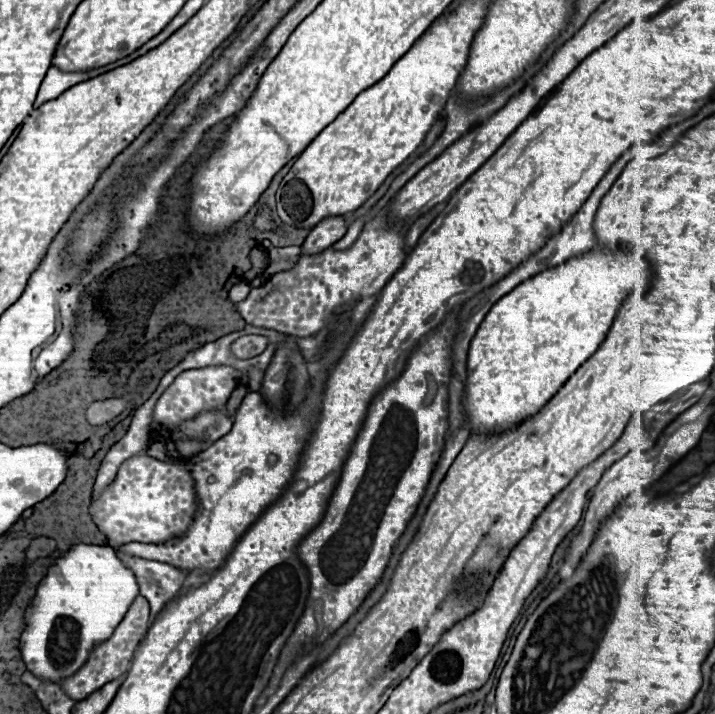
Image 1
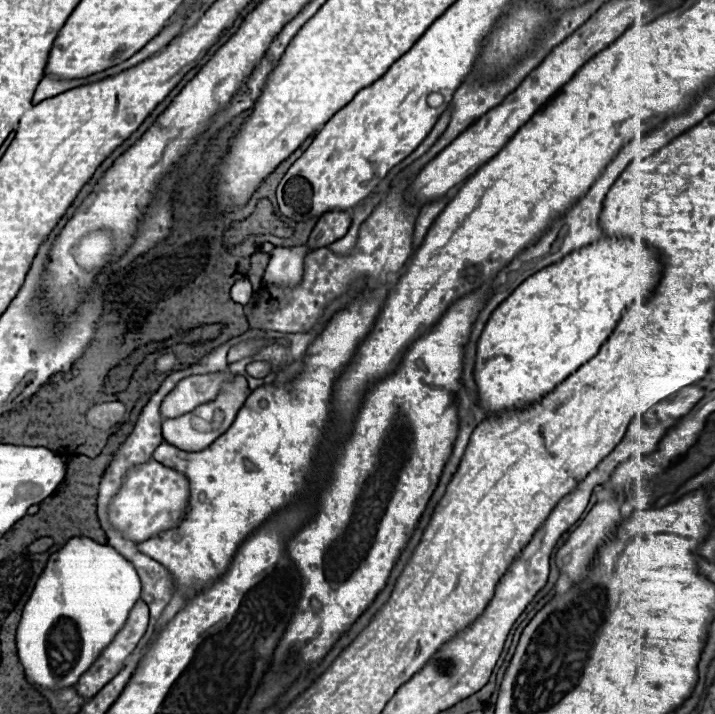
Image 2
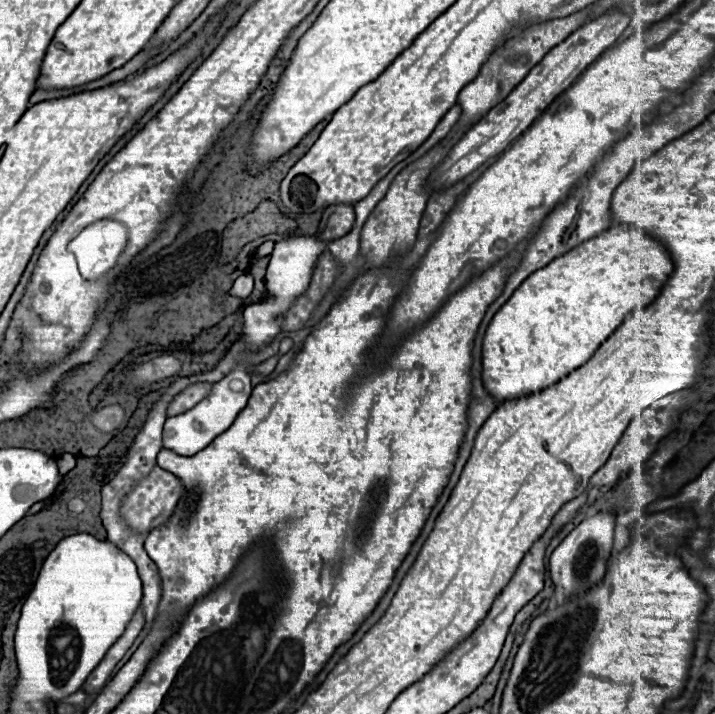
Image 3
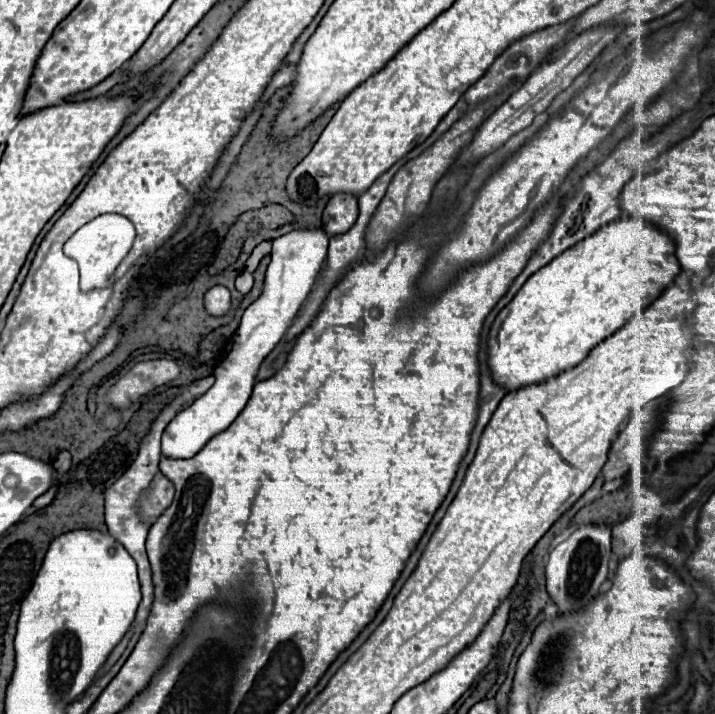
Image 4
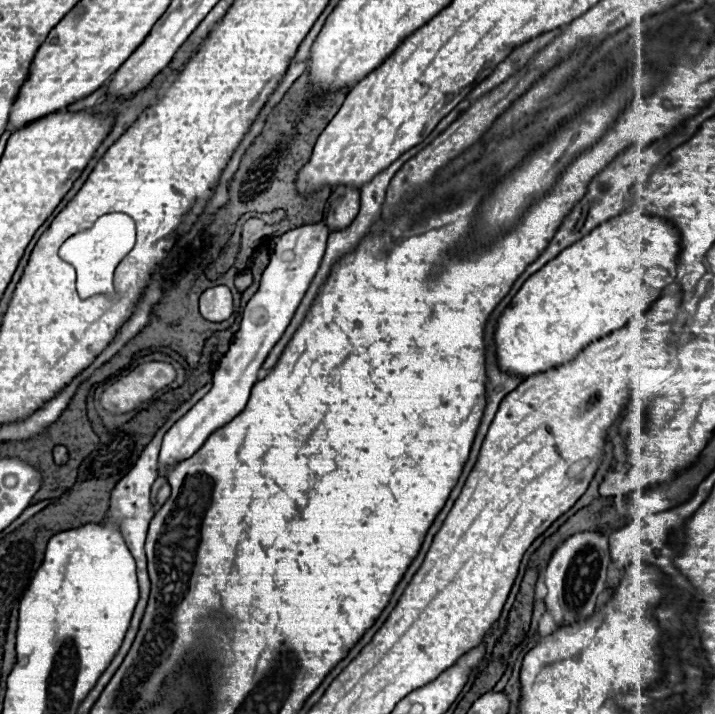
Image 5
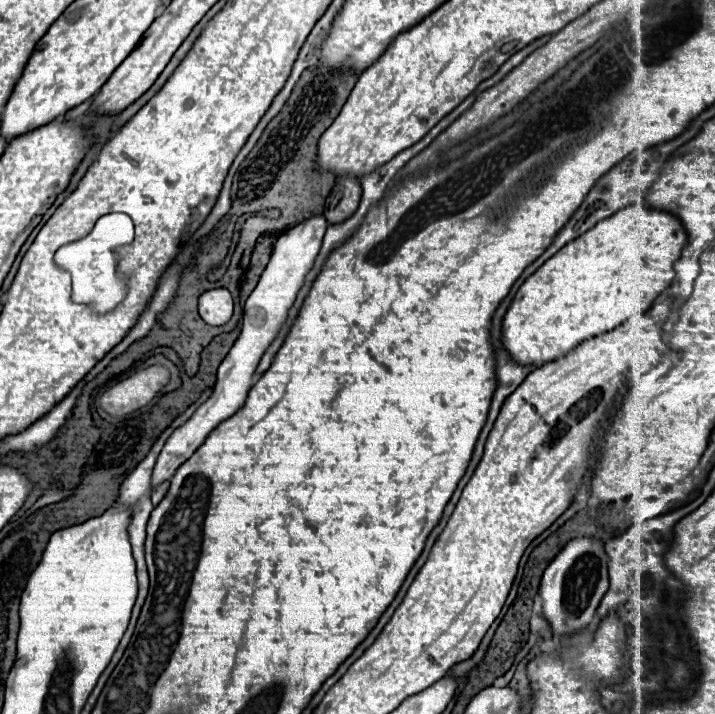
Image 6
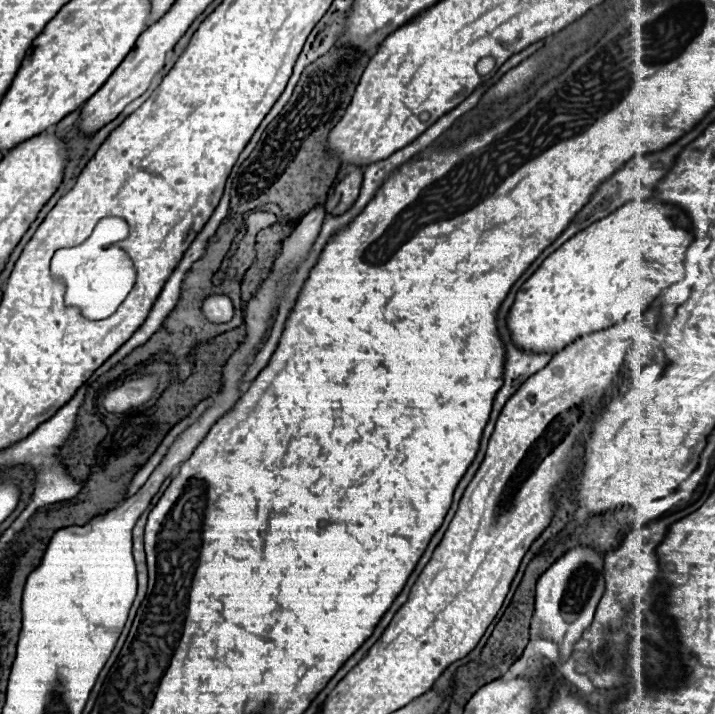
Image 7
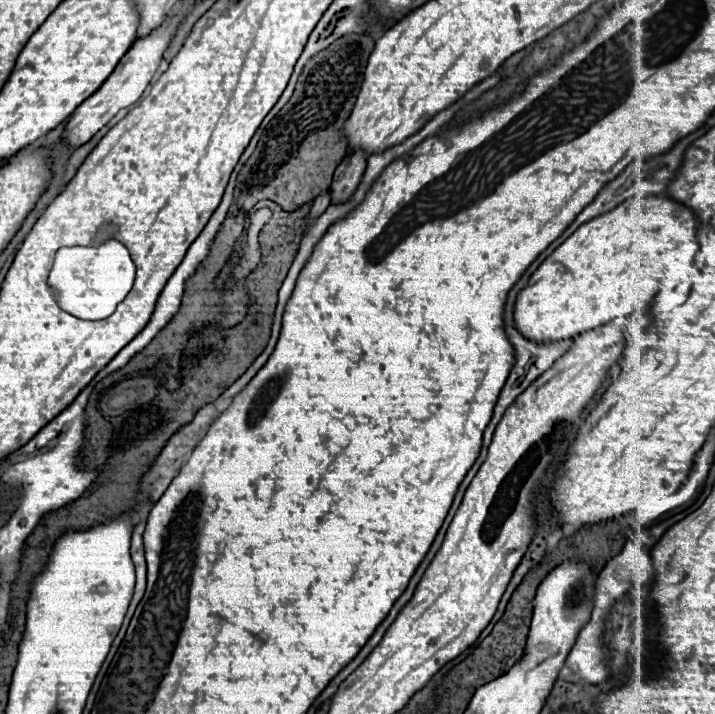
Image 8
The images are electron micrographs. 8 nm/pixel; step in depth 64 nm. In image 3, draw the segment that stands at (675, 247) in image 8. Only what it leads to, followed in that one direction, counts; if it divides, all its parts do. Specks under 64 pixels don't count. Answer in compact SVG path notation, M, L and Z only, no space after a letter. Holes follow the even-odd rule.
M632 226L608 228L600 236L586 240L568 254L552 260L548 266L536 270L520 284L520 288L516 288L512 298L494 314L486 328L482 342L482 382L486 392L496 404L504 404L504 400L536 394L538 390L556 384L574 368L586 364L598 346L622 324L624 316L634 308L650 304L672 270L674 264L668 250Z

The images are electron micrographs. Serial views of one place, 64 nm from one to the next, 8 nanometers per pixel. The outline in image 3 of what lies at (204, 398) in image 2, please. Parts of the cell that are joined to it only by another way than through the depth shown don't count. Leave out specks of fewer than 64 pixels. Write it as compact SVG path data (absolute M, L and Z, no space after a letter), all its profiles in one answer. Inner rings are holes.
M196 382L184 388L180 394L176 394L176 398L172 398L168 406L168 416L182 414L184 410L190 410L192 406L196 406L196 402L208 398L208 394L212 392L212 386L214 384L208 384L208 382Z

